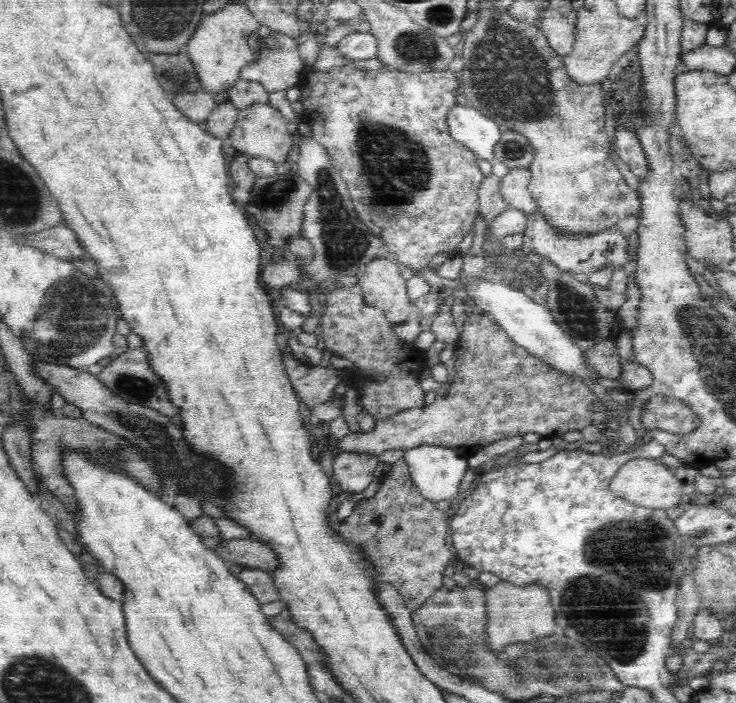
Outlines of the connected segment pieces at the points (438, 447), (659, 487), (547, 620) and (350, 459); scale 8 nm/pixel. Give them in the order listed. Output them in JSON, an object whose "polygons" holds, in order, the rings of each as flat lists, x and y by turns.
{"polygons":[[[424,444,405,449,403,458,408,463,411,479,420,494,434,501,453,499,460,492,459,486,469,468,467,457,463,456,461,451,441,444]],[[640,457,624,462,612,476,609,487,616,496,625,498,632,504,648,508,668,508,681,505,686,500,681,494,683,484,676,477,674,469,659,459]],[[500,580,487,588,487,597,487,631,492,650,498,650,508,642,538,639,561,630,557,623,555,608,551,603,550,591,537,580,530,580,526,584]],[[340,450,332,460,334,482,338,482,344,491,362,492,374,480,378,466,378,454]]]}

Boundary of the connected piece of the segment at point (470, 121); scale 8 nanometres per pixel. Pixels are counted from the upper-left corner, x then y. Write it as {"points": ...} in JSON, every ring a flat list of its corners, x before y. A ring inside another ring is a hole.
{"points":[[458,105,448,115,451,135,465,144,479,159,496,161,496,145,504,130,494,119,470,106]]}

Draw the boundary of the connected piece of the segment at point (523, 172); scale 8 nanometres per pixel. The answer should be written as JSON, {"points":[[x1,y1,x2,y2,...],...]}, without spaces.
{"points":[[529,168,511,169,501,179,500,192,509,205,516,206,527,213,531,213,537,208,528,188,531,181,531,170]]}

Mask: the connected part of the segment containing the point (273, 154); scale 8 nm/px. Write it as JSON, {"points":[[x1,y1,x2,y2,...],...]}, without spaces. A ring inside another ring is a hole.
{"points":[[256,103,241,109,226,141,237,150,251,156,265,156,286,167,288,152,294,146,294,140,286,124,287,120,272,105]]}

